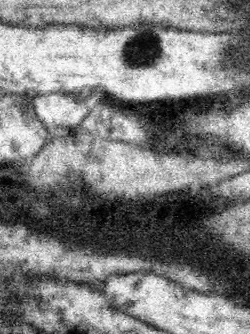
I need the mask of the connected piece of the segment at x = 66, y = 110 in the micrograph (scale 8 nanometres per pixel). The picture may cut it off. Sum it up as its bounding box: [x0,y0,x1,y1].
[33,93,89,137]

